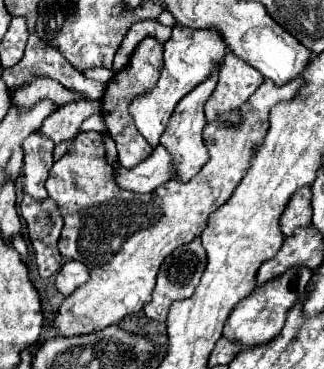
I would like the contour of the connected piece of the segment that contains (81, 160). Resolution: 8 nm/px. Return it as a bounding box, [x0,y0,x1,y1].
[45,78,301,338]

